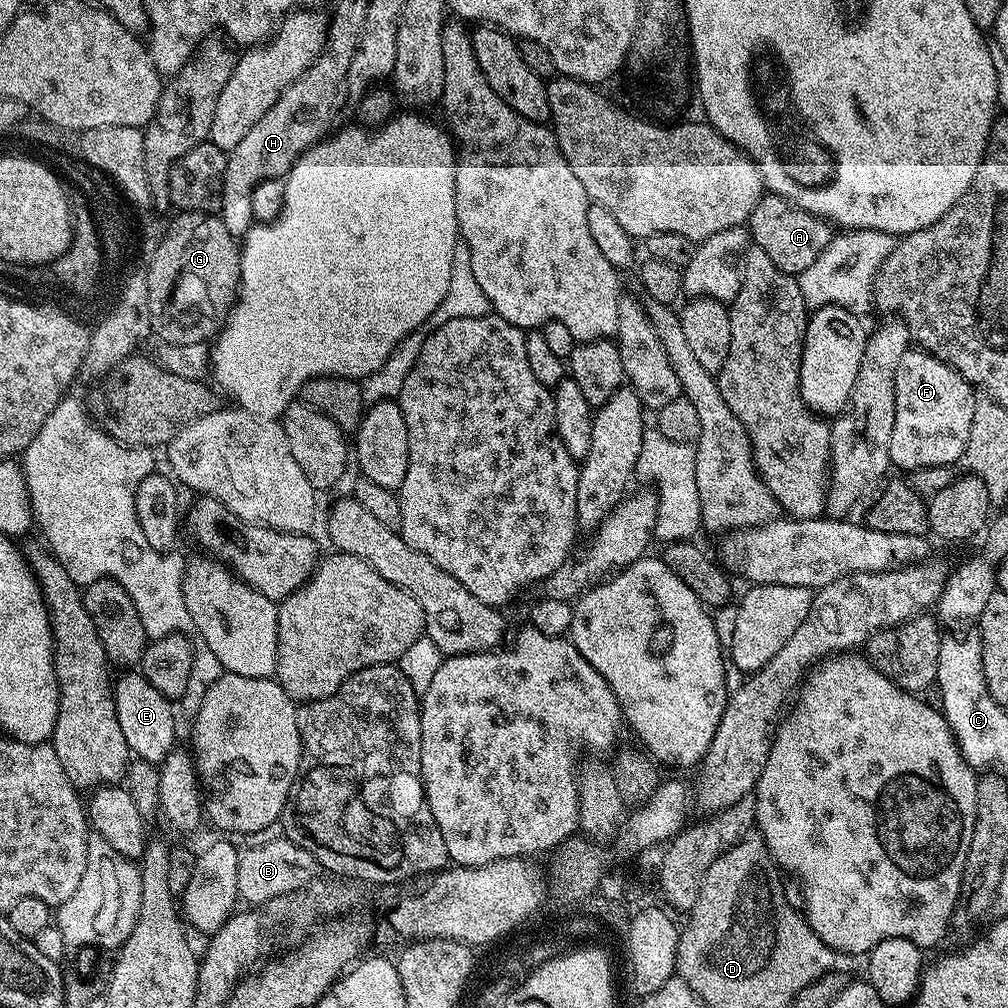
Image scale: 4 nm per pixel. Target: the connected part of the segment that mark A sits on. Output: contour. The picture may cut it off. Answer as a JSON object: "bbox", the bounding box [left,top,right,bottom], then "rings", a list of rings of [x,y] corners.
{"bbox":[746,194,834,274],"rings":[[[765,194],[760,199],[758,206],[750,214],[746,227],[755,247],[769,252],[774,258],[774,266],[793,274],[806,270],[806,266],[810,266],[814,258],[818,258],[822,250],[826,250],[834,235],[833,225],[827,220],[802,210],[786,198],[771,194]]]}

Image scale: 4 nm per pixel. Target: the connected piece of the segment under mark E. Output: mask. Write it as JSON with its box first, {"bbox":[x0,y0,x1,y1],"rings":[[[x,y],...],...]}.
{"bbox":[112,670,177,766],"rings":[[[139,670],[121,672],[124,673],[115,677],[112,693],[116,699],[118,722],[122,725],[122,734],[126,738],[128,751],[135,759],[145,760],[159,766],[177,747],[177,709],[173,701],[167,700],[162,694],[158,694],[158,690],[154,690],[154,686],[150,686],[143,672]]]}

